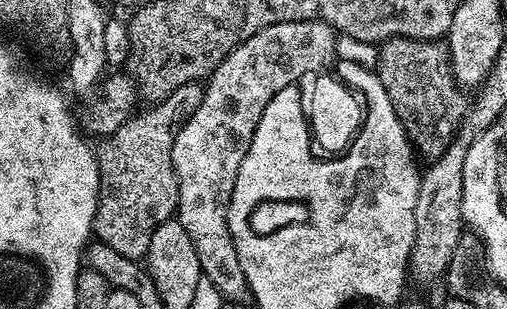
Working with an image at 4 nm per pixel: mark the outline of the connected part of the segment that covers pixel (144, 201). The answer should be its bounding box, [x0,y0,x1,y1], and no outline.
[95,82,204,259]

